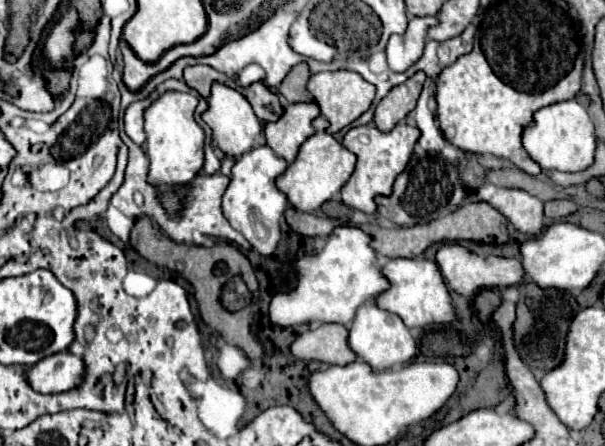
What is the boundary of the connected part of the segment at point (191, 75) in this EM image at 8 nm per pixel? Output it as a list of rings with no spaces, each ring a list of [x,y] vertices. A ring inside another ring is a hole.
[[[203,64],[185,68],[185,82],[187,82],[189,88],[197,90],[203,98],[209,98],[211,96],[211,86],[215,82],[221,82],[221,84],[225,84],[229,88],[235,88],[235,80],[231,80],[227,74],[217,72],[215,68],[203,66]]]

